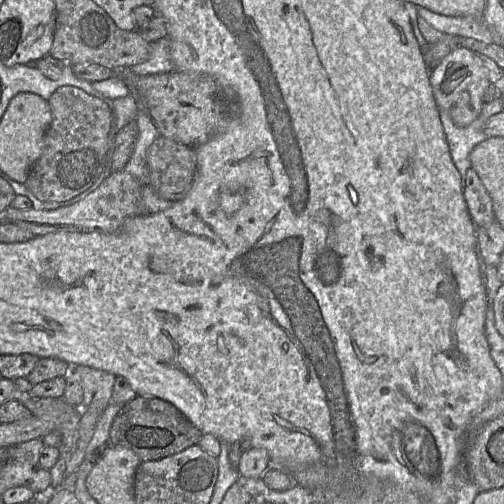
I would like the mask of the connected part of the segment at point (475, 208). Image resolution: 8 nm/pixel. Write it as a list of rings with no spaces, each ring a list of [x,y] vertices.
[[[471,167],[466,172],[463,195],[476,227],[486,227],[496,221],[492,199]]]

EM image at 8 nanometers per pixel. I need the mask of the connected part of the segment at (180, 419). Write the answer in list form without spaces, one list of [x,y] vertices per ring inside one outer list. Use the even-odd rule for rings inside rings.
[[[135,397],[122,406],[110,428],[109,442],[134,451],[141,462],[161,460],[199,443],[202,432],[172,403],[157,397]]]

